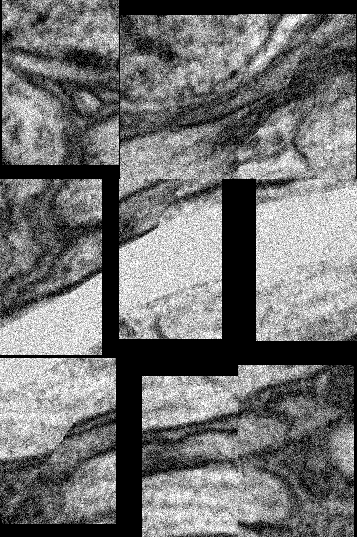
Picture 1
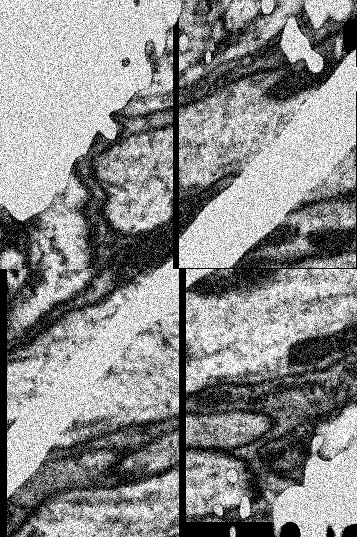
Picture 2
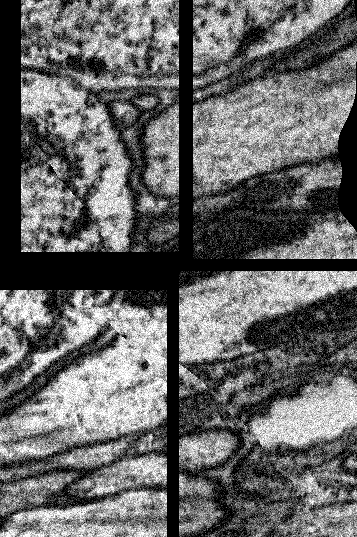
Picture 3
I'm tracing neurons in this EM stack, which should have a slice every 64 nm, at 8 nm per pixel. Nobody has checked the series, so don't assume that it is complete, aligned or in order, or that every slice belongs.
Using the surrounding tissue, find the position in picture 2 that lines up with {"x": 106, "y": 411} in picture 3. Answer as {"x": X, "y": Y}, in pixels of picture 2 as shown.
{"x": 126, "y": 389}

